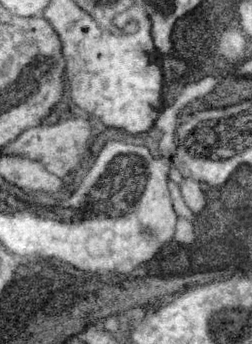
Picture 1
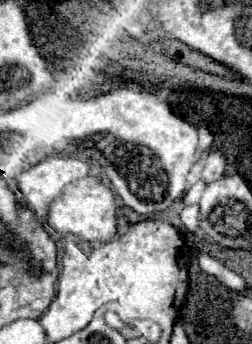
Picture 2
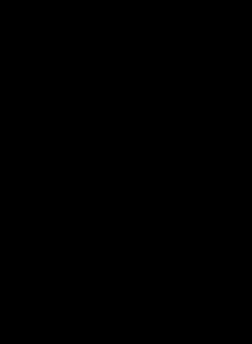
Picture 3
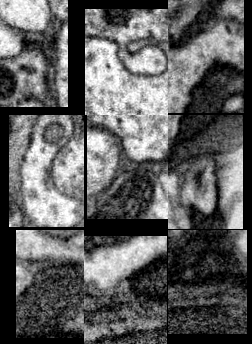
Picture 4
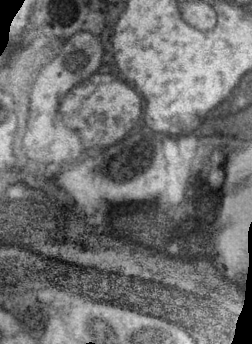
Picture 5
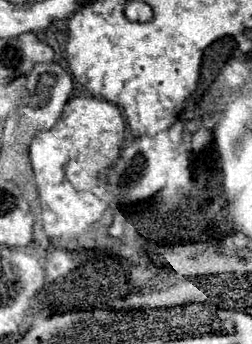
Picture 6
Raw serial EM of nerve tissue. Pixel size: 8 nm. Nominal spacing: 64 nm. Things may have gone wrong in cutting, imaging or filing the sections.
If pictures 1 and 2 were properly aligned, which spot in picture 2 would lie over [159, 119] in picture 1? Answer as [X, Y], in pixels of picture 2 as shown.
[178, 239]

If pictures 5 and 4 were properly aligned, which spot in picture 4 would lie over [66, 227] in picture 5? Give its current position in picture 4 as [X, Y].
[87, 300]

